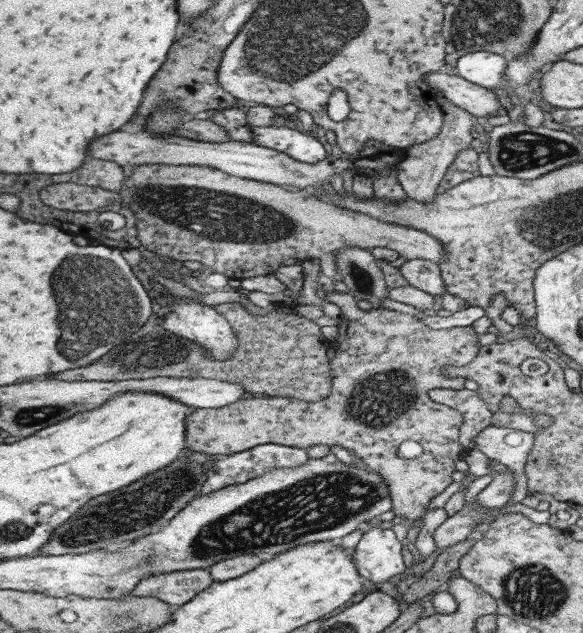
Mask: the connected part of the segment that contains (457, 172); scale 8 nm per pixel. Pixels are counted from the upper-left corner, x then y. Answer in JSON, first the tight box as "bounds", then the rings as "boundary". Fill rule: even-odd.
{"bounds":[441,146,479,190],"boundary":[[[470,146],[456,152],[455,158],[444,172],[441,182],[444,190],[479,176],[479,171],[477,171],[478,152],[479,149],[475,146]]]}

